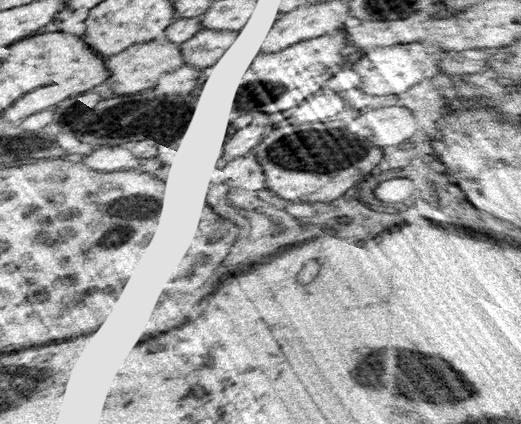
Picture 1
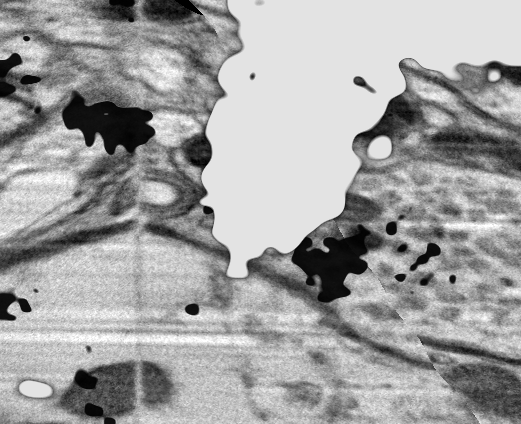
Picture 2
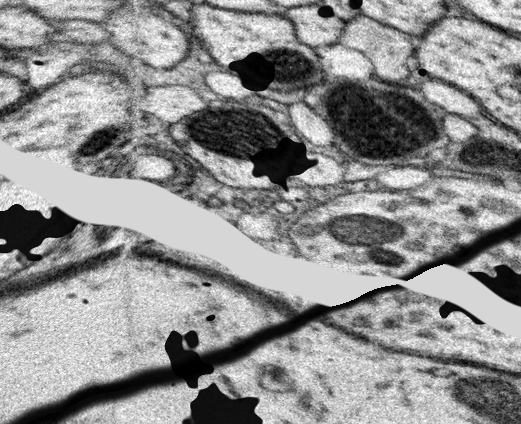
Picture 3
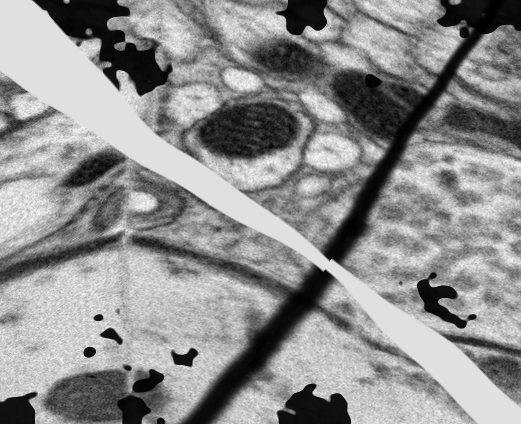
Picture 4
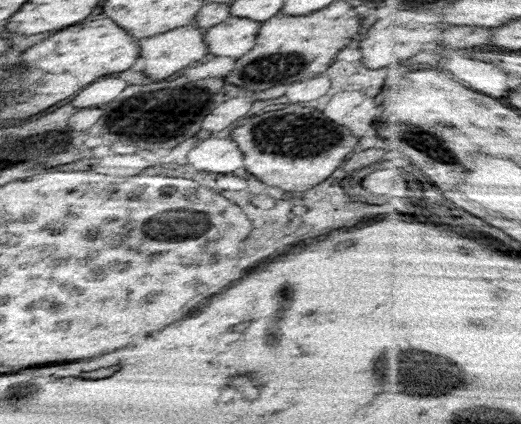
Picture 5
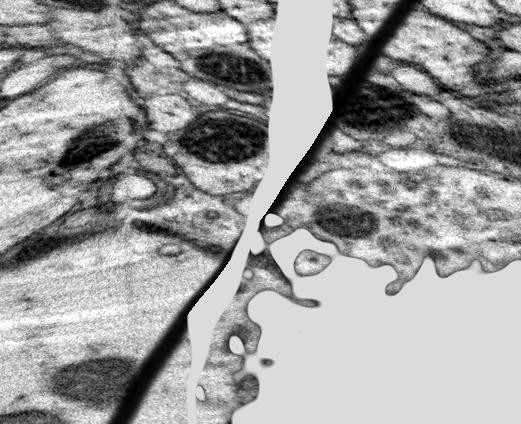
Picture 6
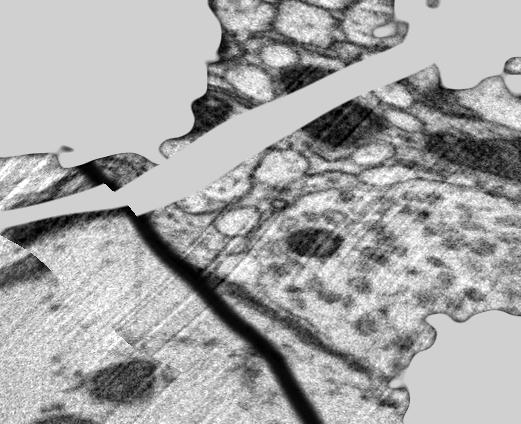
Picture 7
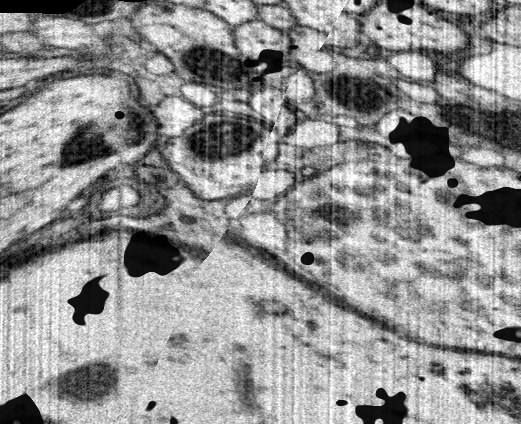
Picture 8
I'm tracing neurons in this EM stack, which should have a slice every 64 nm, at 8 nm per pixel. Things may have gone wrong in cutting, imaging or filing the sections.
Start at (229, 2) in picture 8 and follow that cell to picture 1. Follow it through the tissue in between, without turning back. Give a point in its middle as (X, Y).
(228, 14)

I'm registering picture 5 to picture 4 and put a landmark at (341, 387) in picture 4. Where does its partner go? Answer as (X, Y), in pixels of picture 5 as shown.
(150, 391)

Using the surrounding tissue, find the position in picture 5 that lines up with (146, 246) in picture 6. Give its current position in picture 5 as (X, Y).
(371, 241)

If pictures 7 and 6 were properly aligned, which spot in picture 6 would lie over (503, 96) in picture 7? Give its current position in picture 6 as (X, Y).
(520, 80)

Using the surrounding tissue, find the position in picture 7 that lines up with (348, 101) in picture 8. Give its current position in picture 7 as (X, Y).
(320, 127)

